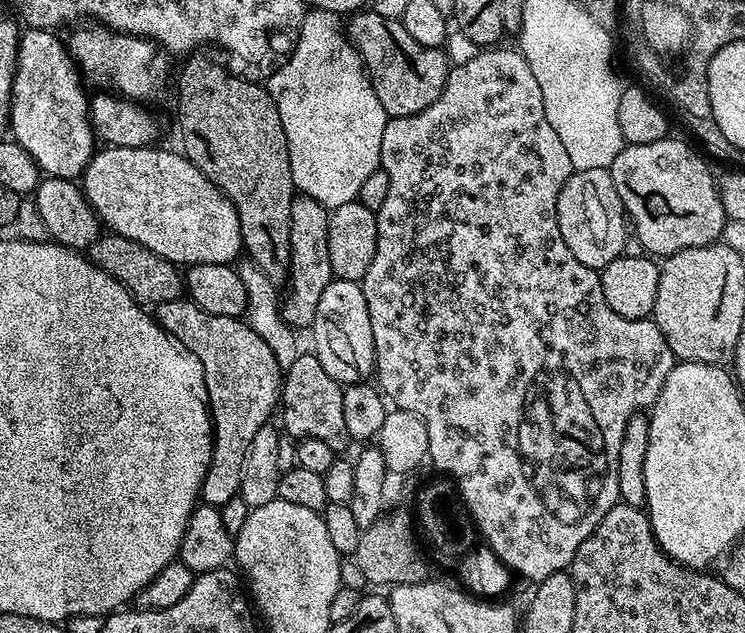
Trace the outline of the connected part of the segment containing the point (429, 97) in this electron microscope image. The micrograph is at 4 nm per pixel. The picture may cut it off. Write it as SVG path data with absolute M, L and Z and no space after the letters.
M361 10L349 20L352 21L349 24L347 21L346 35L356 47L356 53L363 60L364 70L368 73L368 79L372 81L374 90L378 94L378 102L382 102L384 111L388 113L389 117L418 114L422 110L426 110L426 106L430 106L430 102L434 102L444 93L450 71L450 61L448 53L443 47L431 48L414 42L414 38L410 38L410 34L406 34L400 20L382 18L382 14L371 10Z

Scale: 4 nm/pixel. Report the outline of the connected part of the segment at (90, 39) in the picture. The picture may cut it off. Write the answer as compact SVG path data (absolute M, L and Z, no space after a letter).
M96 22L89 25L89 28L77 27L77 32L66 40L66 47L76 61L83 79L89 85L100 84L96 86L127 96L130 100L148 102L160 88L160 71L164 68L165 57L158 51L157 45L145 37L114 32Z

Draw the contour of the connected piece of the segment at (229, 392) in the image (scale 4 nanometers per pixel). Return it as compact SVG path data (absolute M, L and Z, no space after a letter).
M190 298L155 305L154 319L191 355L196 356L198 362L202 362L204 381L208 387L208 407L212 413L214 439L210 466L202 484L200 500L205 504L217 506L225 504L240 492L240 484L244 481L246 454L250 450L250 442L254 442L254 434L258 434L258 430L262 430L262 426L273 419L272 411L277 411L282 391L282 369L274 351L270 350L267 342L247 322L234 316L210 314Z

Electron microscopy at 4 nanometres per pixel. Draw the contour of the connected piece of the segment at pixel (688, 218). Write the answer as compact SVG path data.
M672 139L625 144L618 158L614 158L610 169L614 178L614 190L618 190L618 198L624 203L624 211L634 229L635 239L639 240L645 253L656 258L667 258L687 248L717 243L724 235L726 223L718 180L715 175L712 177L712 172L708 169L709 161L686 141Z

